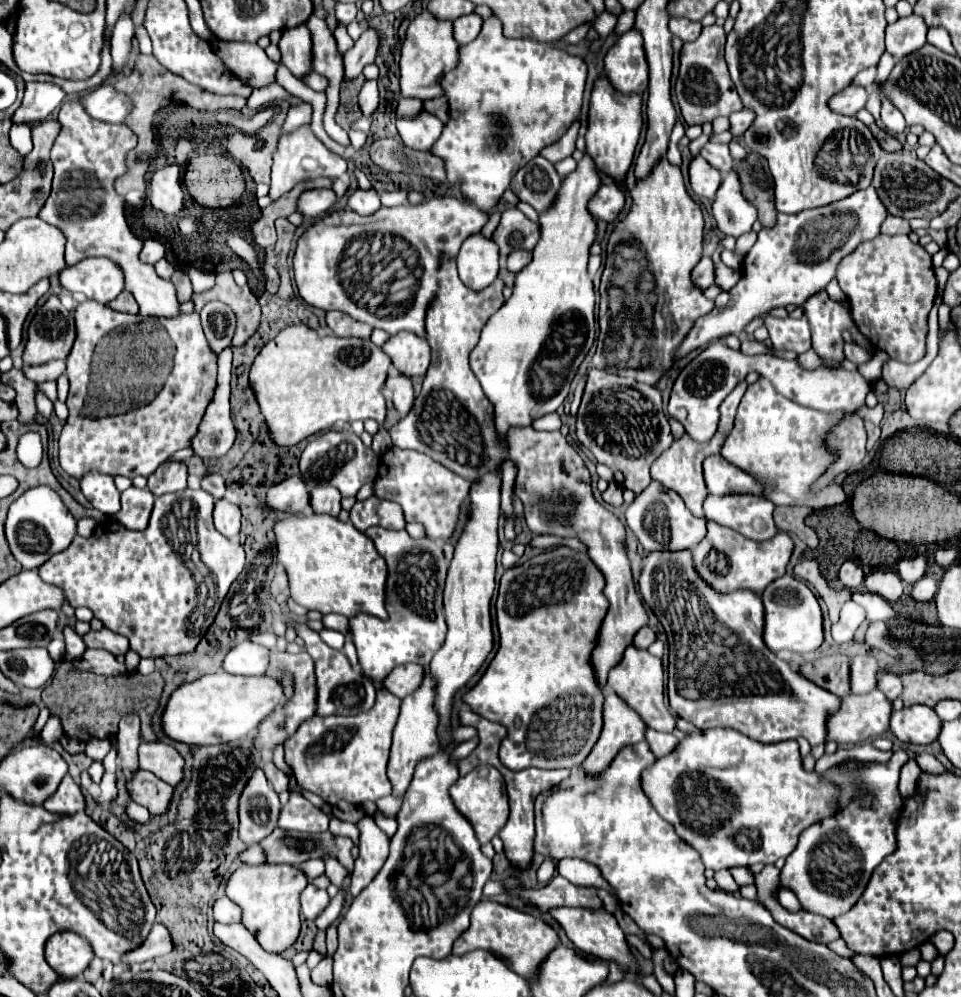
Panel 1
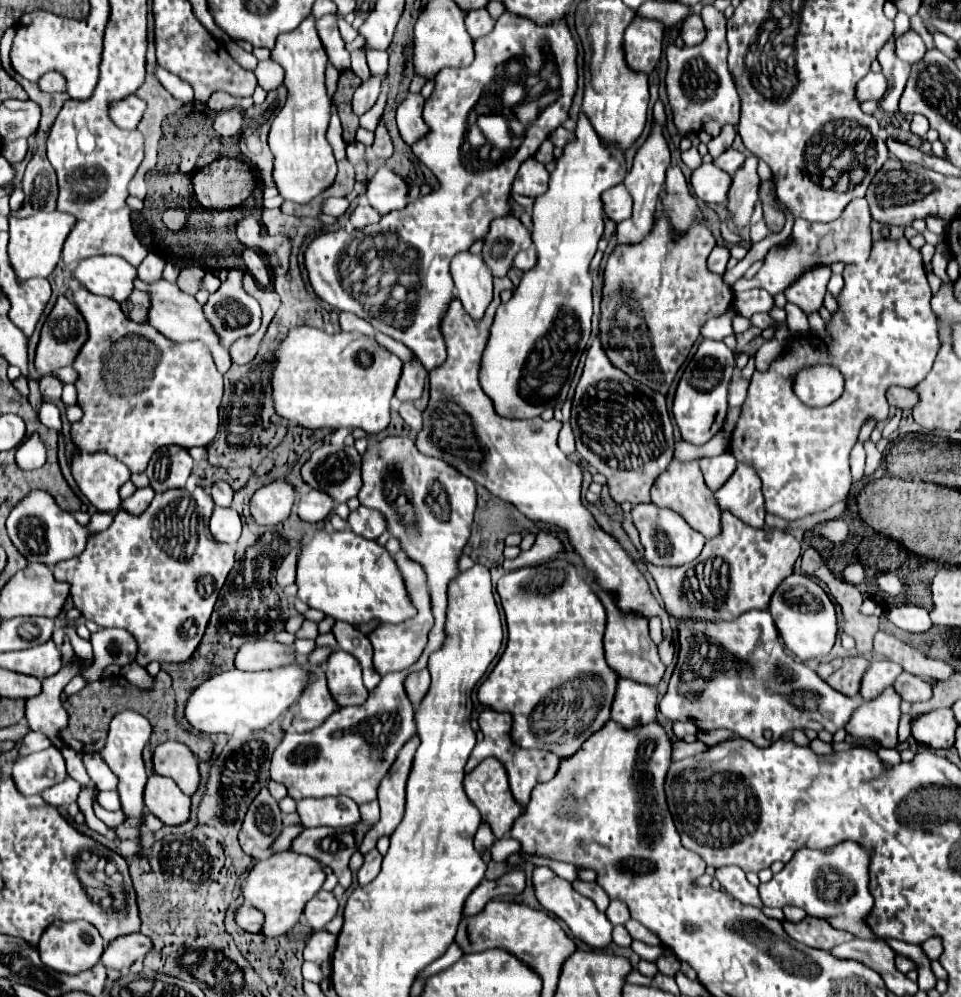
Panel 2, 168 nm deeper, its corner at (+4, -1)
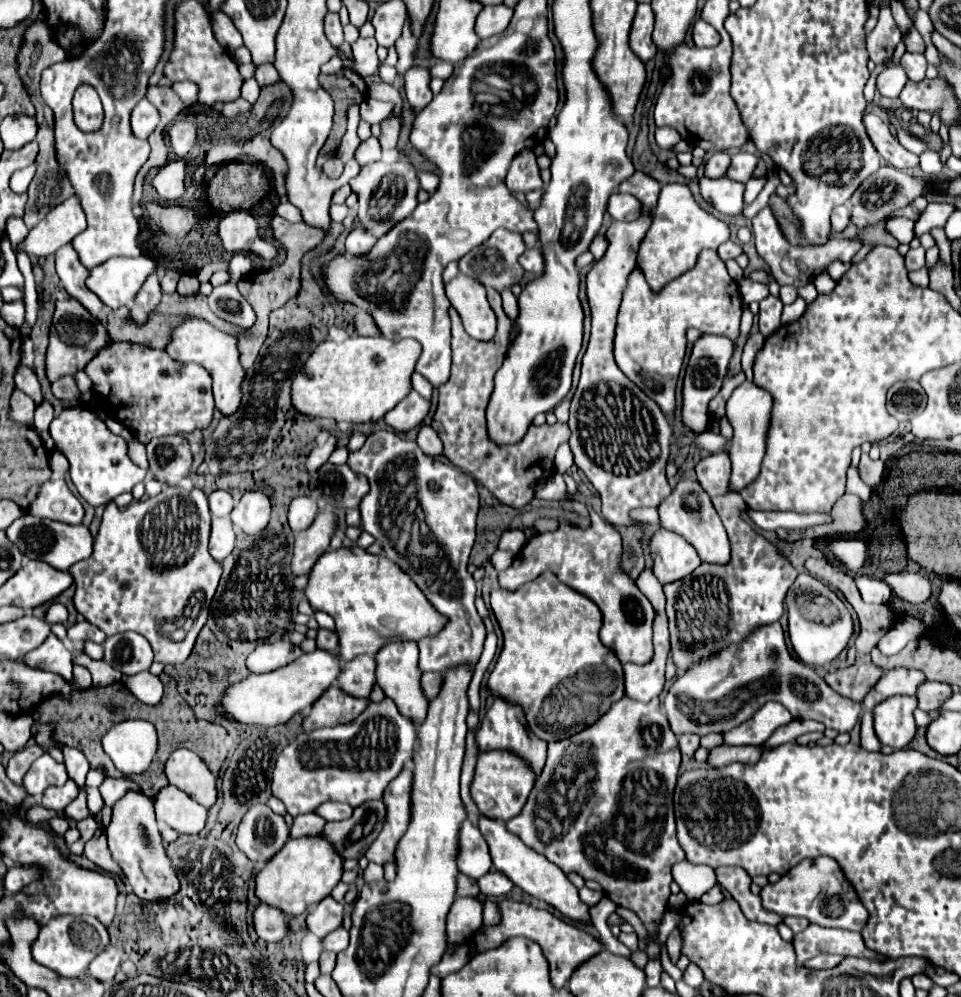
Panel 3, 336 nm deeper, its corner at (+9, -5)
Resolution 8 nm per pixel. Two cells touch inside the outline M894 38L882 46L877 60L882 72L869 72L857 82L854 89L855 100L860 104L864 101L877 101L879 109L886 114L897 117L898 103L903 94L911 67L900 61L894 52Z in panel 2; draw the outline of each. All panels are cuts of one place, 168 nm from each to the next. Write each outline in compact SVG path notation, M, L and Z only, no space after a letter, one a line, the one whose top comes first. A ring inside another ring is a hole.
M894 38L882 46L878 53L877 60L882 67L886 79L886 90L878 100L879 109L886 114L897 117L898 103L903 94L907 78L909 78L911 67L909 64L900 61L894 52Z
M869 72L857 82L854 89L855 100L860 104L864 101L877 101L884 95L886 79L883 72Z

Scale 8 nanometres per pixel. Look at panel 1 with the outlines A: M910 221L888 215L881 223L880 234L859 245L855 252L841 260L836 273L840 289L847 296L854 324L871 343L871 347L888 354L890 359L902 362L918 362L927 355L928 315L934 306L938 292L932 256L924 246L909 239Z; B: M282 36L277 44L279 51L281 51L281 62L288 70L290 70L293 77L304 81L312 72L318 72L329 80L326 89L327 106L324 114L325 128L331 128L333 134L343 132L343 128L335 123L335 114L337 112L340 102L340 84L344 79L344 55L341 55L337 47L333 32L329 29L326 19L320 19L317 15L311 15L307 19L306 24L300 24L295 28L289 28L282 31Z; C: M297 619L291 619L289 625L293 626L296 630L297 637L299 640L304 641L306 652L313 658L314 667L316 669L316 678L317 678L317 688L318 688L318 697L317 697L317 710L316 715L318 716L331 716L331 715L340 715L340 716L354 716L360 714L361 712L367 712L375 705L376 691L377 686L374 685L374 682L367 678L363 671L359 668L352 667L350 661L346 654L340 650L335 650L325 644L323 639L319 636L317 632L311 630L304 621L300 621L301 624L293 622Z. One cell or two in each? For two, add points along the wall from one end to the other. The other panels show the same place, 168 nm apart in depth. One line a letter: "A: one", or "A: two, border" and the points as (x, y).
A: two, border (880, 233), (905, 233), (908, 235)
B: two, border (306, 24), (312, 41), (312, 68), (314, 71)
C: one

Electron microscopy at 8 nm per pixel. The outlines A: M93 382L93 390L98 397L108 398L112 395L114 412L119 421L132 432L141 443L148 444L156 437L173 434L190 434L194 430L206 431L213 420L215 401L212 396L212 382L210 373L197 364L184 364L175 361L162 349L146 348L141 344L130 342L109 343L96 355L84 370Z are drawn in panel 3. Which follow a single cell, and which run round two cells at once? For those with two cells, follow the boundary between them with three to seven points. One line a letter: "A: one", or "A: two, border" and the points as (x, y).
A: one

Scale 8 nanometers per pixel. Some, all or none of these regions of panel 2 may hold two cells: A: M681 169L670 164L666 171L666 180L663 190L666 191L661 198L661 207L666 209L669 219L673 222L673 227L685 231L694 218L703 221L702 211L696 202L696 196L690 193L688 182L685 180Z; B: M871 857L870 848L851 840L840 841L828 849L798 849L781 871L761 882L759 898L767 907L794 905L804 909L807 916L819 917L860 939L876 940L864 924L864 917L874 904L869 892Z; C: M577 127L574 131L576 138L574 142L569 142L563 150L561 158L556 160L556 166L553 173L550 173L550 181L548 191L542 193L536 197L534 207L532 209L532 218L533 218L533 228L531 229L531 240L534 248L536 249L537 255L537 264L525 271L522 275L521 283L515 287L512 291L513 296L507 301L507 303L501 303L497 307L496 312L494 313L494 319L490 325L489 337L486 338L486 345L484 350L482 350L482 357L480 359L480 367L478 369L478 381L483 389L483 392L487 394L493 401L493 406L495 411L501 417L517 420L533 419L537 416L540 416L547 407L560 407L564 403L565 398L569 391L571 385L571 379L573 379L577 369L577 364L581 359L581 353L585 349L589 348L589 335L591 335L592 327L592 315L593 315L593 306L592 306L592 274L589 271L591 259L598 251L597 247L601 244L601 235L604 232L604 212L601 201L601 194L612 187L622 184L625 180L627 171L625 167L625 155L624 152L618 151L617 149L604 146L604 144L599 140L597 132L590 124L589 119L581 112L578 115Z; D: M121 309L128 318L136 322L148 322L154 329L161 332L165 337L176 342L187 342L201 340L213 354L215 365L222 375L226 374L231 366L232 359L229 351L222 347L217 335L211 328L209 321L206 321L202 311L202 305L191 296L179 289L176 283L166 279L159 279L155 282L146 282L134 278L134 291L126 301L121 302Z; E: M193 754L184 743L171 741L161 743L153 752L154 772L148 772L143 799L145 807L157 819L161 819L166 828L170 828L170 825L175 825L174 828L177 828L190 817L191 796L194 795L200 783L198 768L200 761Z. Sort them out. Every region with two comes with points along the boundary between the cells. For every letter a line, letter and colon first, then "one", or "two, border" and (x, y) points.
A: one
B: one
C: one
D: two, border (134, 290), (141, 290), (148, 297), (149, 304), (145, 311), (148, 321)
E: two, border (154, 771), (156, 774), (168, 776), (182, 792), (190, 796)

